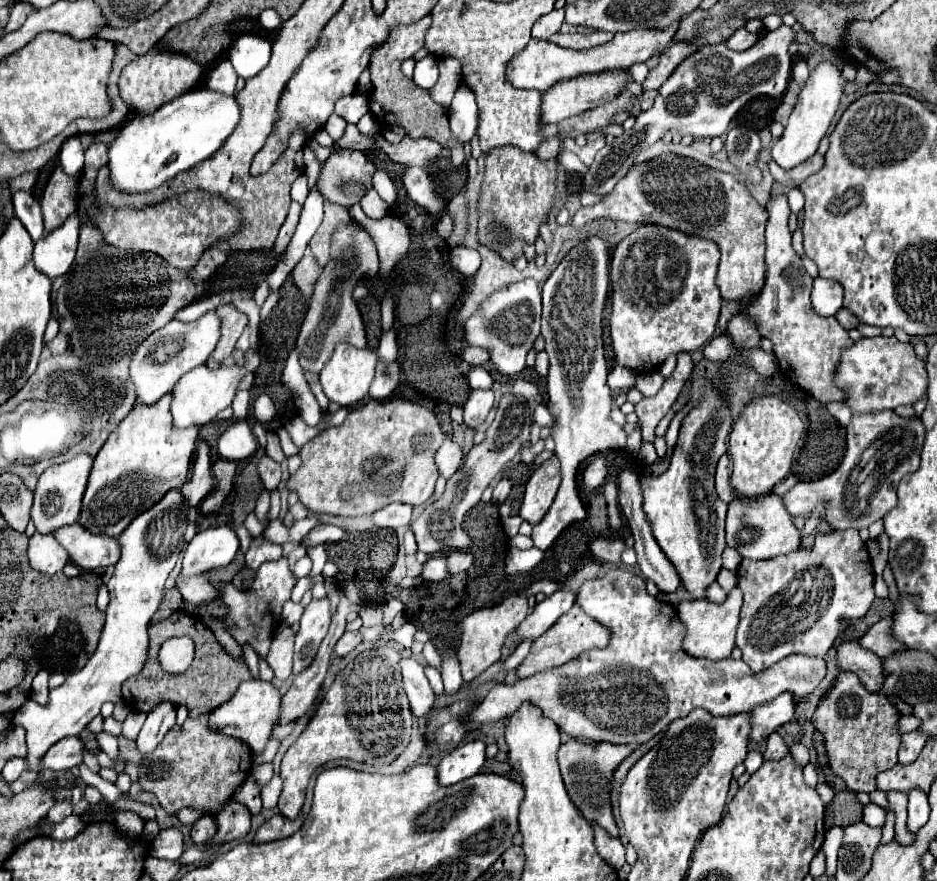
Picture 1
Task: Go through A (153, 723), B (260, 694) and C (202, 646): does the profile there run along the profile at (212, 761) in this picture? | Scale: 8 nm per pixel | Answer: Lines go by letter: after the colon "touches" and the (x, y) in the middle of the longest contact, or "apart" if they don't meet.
A: touches (159, 743)
B: touches (227, 735)
C: touches (198, 716)

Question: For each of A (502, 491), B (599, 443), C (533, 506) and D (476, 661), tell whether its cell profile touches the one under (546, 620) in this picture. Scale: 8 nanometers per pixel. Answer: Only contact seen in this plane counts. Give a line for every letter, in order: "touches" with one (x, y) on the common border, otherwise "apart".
A: apart
B: apart
C: apart
D: touches (510, 633)

